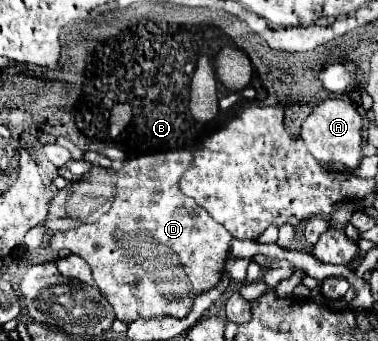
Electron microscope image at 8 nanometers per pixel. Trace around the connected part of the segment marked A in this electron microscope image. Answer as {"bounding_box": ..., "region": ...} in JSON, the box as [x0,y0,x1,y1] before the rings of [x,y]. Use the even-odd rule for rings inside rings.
{"bounding_box":[300,99,362,169],"region":[[[326,99],[322,101],[302,123],[300,139],[312,153],[312,157],[320,163],[338,161],[350,169],[360,165],[362,159],[362,115],[356,111],[356,105],[352,105],[346,99]]]}

